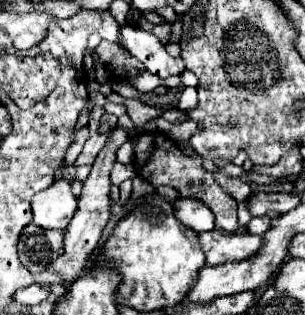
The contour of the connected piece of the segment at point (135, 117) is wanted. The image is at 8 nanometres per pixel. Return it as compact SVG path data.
M111 93L107 99L113 101L113 103L126 106L127 114L134 123L135 129L141 128L149 120L162 116L166 110L171 109L171 106L151 107L136 99L119 97L117 93Z

